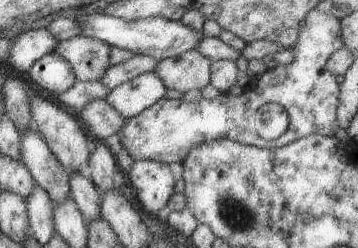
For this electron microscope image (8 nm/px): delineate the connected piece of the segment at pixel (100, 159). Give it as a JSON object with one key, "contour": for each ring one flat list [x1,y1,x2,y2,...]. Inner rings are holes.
{"contour":[[102,142,95,146,93,154,89,154,87,158,86,168,87,177,101,192,117,190,113,186,112,175,119,170,119,165,107,144]]}

